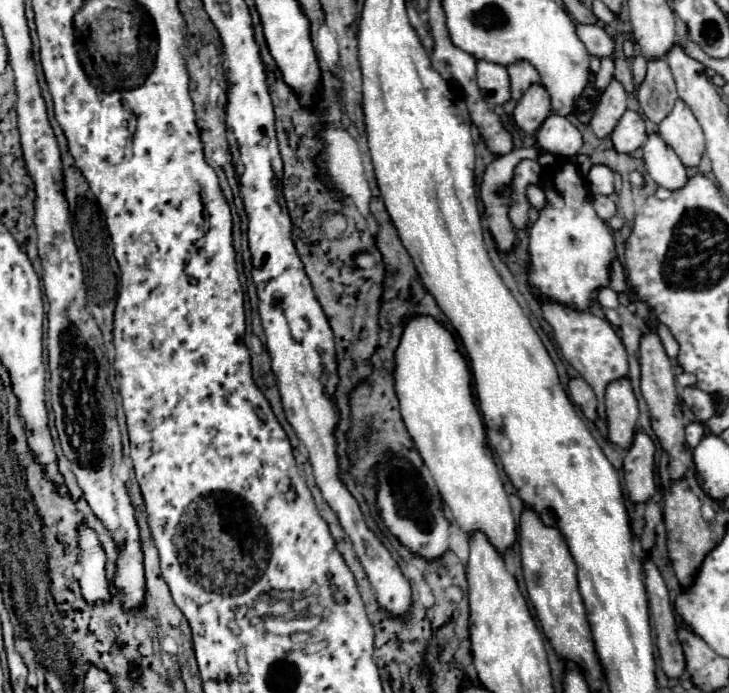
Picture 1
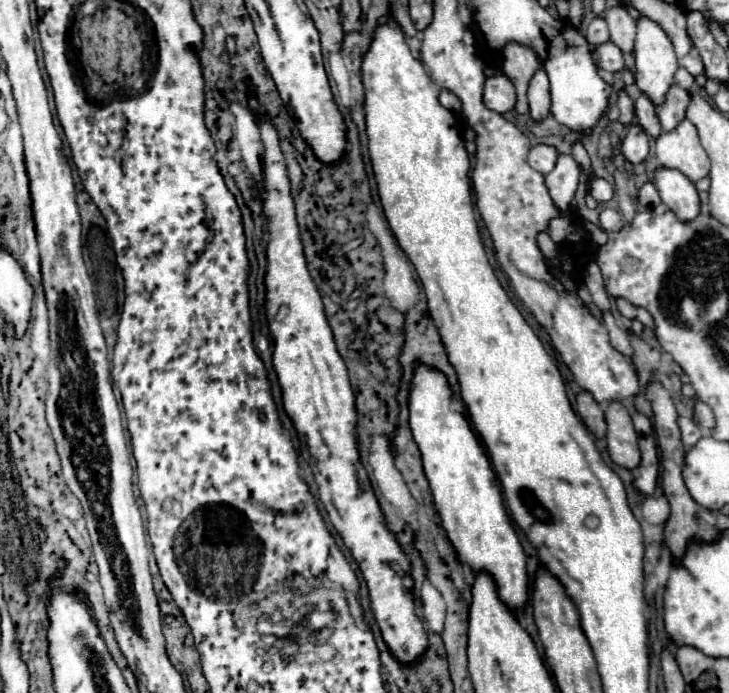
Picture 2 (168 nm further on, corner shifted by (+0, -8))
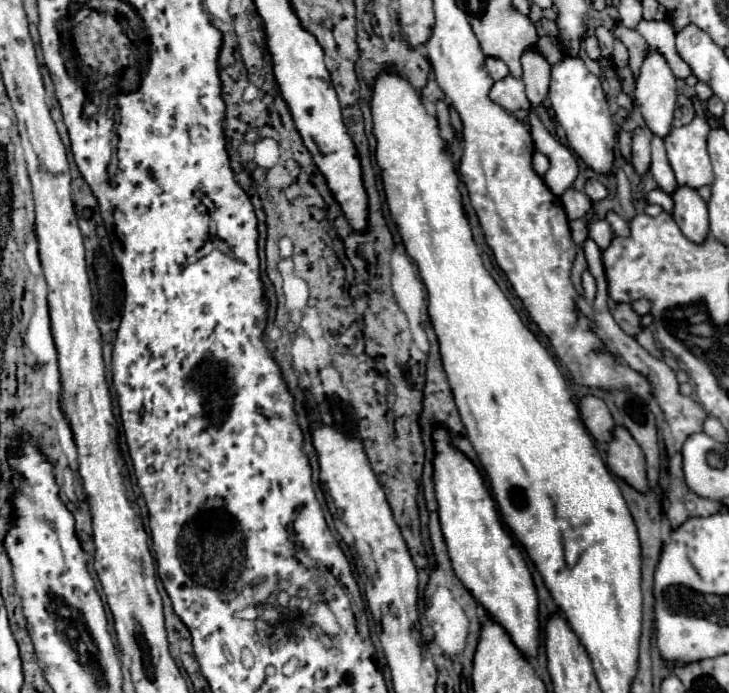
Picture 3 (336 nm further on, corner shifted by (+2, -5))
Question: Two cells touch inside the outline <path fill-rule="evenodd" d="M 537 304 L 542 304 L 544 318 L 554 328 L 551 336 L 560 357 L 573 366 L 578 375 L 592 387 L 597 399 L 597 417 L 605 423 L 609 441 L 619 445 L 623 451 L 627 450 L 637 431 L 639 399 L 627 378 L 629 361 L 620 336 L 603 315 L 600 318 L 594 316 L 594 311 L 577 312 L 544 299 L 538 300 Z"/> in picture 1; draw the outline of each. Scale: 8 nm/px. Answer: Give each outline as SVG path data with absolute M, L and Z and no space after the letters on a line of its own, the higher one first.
M544 299L538 300L537 304L542 304L544 318L554 328L554 334L551 332L551 336L558 347L560 357L571 367L573 366L578 375L592 387L597 399L598 420L605 423L607 421L606 387L613 380L627 377L629 374L628 356L620 336L616 334L612 324L603 315L600 315L600 318L594 316L594 311L577 312Z
M629 378L608 383L605 391L607 437L623 451L633 443L639 420L639 399L635 396Z

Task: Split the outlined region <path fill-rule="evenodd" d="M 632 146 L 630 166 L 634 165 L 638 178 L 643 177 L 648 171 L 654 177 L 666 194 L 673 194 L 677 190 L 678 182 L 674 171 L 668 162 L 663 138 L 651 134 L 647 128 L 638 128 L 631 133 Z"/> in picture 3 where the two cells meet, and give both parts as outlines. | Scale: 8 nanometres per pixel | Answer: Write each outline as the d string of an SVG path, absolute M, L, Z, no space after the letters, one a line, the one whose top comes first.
M638 128L631 133L632 146L630 166L634 165L638 178L643 177L651 164L651 131L647 128Z
M651 134L651 164L649 171L666 194L673 194L677 190L678 182L675 178L674 171L668 162L665 143L663 138L656 134Z

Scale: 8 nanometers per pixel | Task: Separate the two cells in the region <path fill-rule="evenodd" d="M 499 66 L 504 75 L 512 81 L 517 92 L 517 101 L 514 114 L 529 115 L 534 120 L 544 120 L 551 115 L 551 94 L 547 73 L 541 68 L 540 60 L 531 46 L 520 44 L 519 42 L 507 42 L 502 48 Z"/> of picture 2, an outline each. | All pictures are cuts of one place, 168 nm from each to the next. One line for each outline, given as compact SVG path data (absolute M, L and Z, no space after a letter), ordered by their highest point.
M512 41L504 45L500 59L502 59L502 63L499 62L501 70L516 88L517 101L514 114L529 115L527 88L534 72L541 68L536 52L531 46Z
M538 68L530 79L527 88L527 99L529 103L529 116L534 120L544 120L551 115L551 94L547 73Z

